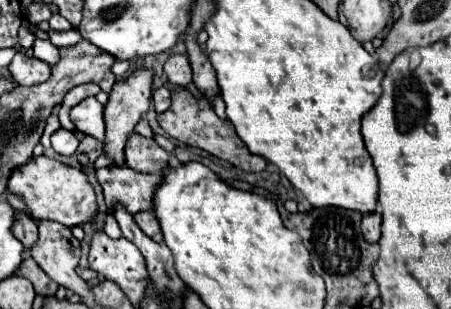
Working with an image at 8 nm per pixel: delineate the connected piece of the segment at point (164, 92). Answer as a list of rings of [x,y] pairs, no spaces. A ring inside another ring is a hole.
[[[160,87],[154,91],[152,99],[154,99],[154,107],[156,107],[156,113],[164,113],[168,107],[170,107],[170,89],[168,87]]]

